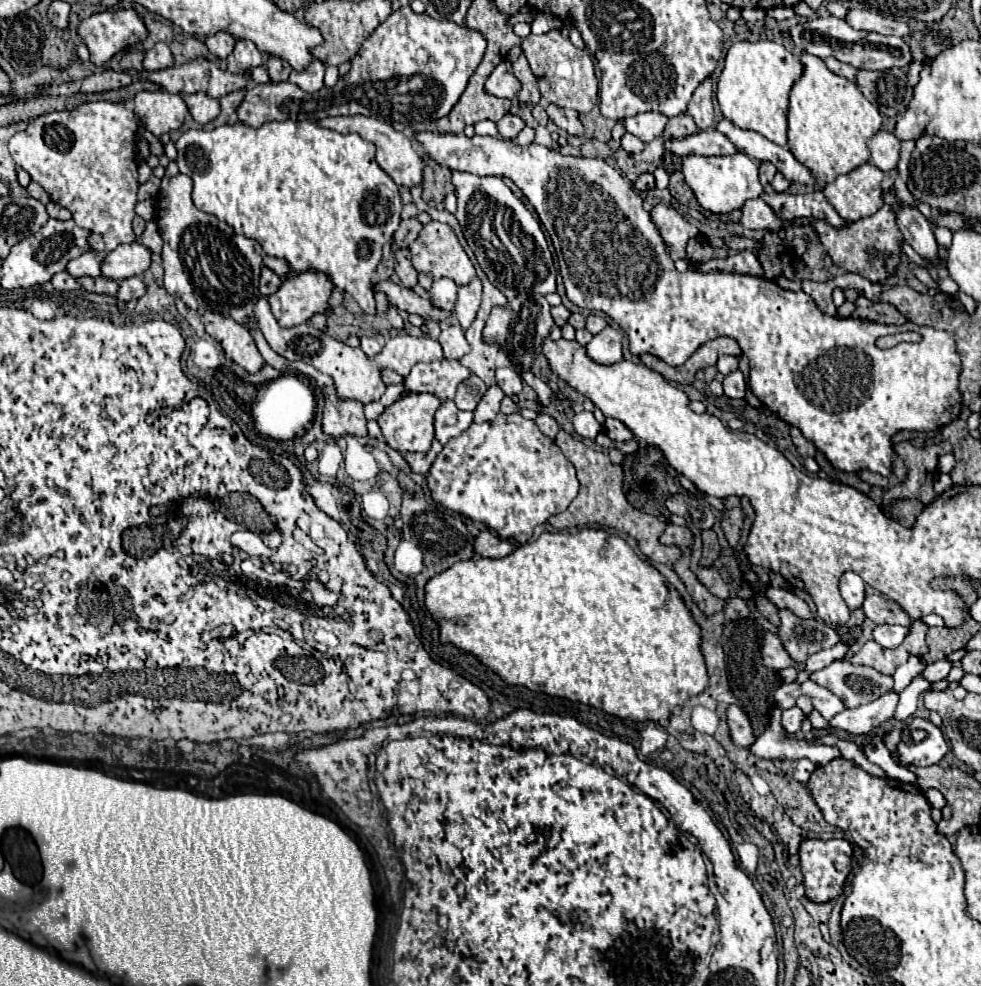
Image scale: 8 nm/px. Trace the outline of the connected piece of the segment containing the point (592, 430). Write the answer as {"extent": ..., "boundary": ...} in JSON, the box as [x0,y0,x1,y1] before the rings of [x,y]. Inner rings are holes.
{"extent":[575,411,601,439],"boundary":[[[579,411],[575,415],[575,431],[581,435],[581,437],[587,437],[587,439],[595,439],[597,433],[601,431],[601,425],[597,423],[597,419],[589,413],[589,411]]]}

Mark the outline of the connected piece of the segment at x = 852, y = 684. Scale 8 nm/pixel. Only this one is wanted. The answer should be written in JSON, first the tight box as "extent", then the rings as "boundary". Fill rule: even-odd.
{"extent":[809,659,863,707],"boundary":[[[847,659],[833,661],[821,671],[811,673],[809,679],[819,683],[821,687],[827,687],[831,693],[835,693],[845,707],[863,705],[863,703],[857,703],[857,665],[847,663]]]}

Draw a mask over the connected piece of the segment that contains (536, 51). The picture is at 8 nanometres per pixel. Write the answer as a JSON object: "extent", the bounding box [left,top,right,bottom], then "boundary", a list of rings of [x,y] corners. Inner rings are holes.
{"extent":[521,29,597,113],"boundary":[[[557,29],[543,33],[543,35],[529,35],[521,43],[523,53],[527,55],[527,61],[537,77],[541,97],[547,103],[553,103],[557,107],[575,109],[579,113],[591,111],[597,101],[597,77],[595,77],[595,63],[587,49],[577,49],[567,37],[563,37]]]}

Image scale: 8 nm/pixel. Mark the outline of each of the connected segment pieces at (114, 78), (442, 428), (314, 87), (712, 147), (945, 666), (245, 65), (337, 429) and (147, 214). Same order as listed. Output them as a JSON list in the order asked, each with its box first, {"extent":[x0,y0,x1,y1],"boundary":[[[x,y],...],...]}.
[{"extent":[81,71,133,93],"boundary":[[[97,71],[89,77],[83,79],[81,83],[81,93],[99,93],[99,91],[109,91],[109,89],[119,89],[131,85],[133,77],[123,73],[123,71]]]},{"extent":[435,401,473,445],"boundary":[[[443,401],[435,413],[435,439],[445,445],[451,437],[461,435],[473,423],[471,411],[461,411],[453,401]]]},{"extent":[289,59,325,91],"boundary":[[[313,59],[305,71],[291,71],[289,81],[299,85],[303,91],[319,91],[323,87],[325,65],[319,59]]]},{"extent":[665,129,737,157],"boundary":[[[705,129],[699,135],[689,135],[687,139],[665,141],[665,147],[679,157],[685,155],[735,155],[737,147],[719,131]]]},{"extent":[923,659,953,683],"boundary":[[[947,659],[935,661],[935,663],[931,663],[931,665],[927,665],[927,667],[923,669],[923,677],[925,677],[927,681],[931,681],[931,683],[941,681],[941,679],[945,679],[945,677],[949,675],[951,667],[953,667],[953,663],[947,661]]]},{"extent":[233,39,263,71],"boundary":[[[239,39],[235,43],[235,49],[233,49],[233,57],[235,57],[235,63],[241,71],[249,71],[249,69],[255,69],[263,63],[263,53],[247,39]]]},{"extent":[305,365,367,437],"boundary":[[[305,365],[305,371],[309,373],[317,387],[325,395],[325,407],[323,407],[323,431],[333,437],[341,435],[367,435],[367,419],[363,415],[363,403],[355,399],[341,399],[335,391],[335,383],[329,375],[323,375],[321,371]]]},{"extent":[135,199,155,221],"boundary":[[[151,199],[141,201],[141,203],[135,205],[135,213],[137,213],[139,217],[143,217],[145,221],[151,221],[153,219],[153,211],[155,211],[155,203],[153,203]]]}]

